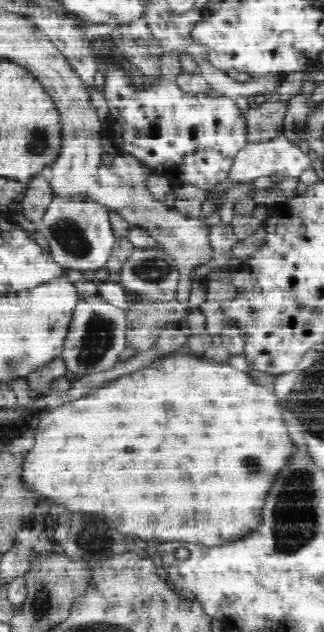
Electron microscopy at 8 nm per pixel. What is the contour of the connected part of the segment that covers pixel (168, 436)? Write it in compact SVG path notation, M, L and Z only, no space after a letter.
M180 353L168 355L166 358L162 357L160 360L155 360L152 364L150 364L150 366L148 366L148 368L144 368L144 370L136 370L134 374L128 374L128 376L121 376L117 379L111 380L108 384L106 384L106 386L104 386L104 388L100 388L100 390L96 390L96 392L92 392L92 394L88 394L88 396L82 396L82 398L78 398L78 400L71 400L60 406L39 412L39 423L34 431L36 434L36 442L34 443L32 450L29 450L25 456L23 466L24 472L22 472L22 474L24 474L23 478L26 478L25 482L28 484L29 488L36 490L36 492L40 492L40 494L44 494L44 496L48 496L48 498L52 498L52 500L54 500L54 502L58 502L58 504L64 504L64 506L66 506L66 508L70 508L70 510L104 512L104 514L112 520L112 526L114 526L116 530L126 532L126 534L134 534L134 536L144 538L144 540L146 540L146 538L158 538L158 540L186 540L186 543L190 542L204 546L219 547L222 543L234 542L238 539L243 539L252 532L256 533L258 526L262 524L263 506L266 504L266 499L270 489L272 488L272 484L274 484L274 480L278 478L280 470L292 462L292 458L294 458L294 454L296 454L296 444L294 444L294 440L292 440L292 436L290 436L290 432L288 432L288 424L284 422L282 405L278 395L276 394L275 385L258 384L258 382L250 376L248 370L244 371L236 369L236 367L230 365L230 362L228 361L215 362L210 359L204 359L198 356L186 356Z

